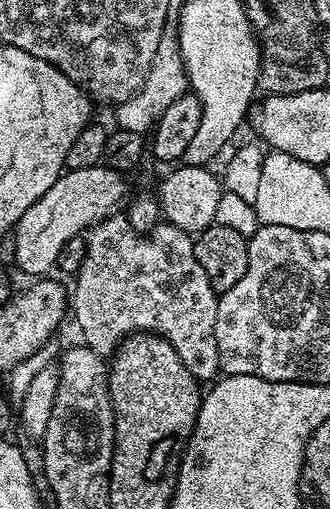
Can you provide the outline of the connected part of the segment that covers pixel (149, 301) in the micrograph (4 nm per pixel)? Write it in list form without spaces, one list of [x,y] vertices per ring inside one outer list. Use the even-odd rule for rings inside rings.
[[[126,215],[118,216],[104,218],[97,225],[90,226],[85,234],[86,255],[73,278],[74,291],[72,287],[72,313],[74,309],[74,321],[82,332],[81,340],[86,348],[106,359],[131,333],[156,333],[172,343],[184,367],[188,367],[199,382],[213,382],[220,373],[214,338],[219,294],[214,292],[212,283],[208,283],[204,267],[200,267],[196,259],[195,238],[169,223],[159,223],[148,235],[143,235],[130,226]]]

